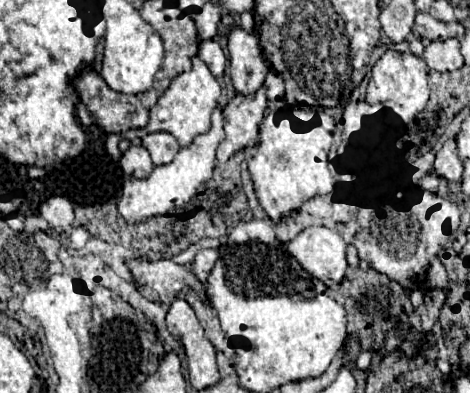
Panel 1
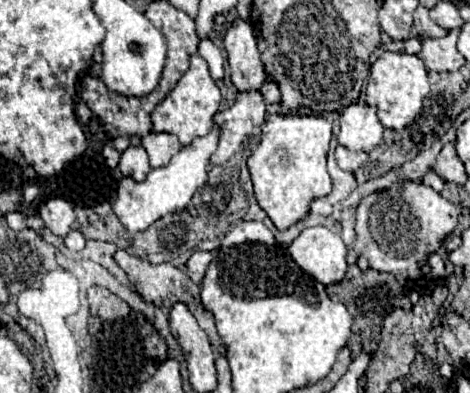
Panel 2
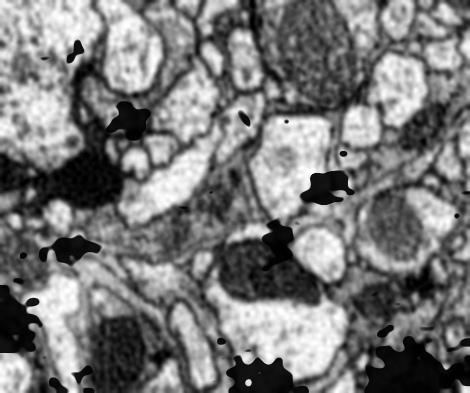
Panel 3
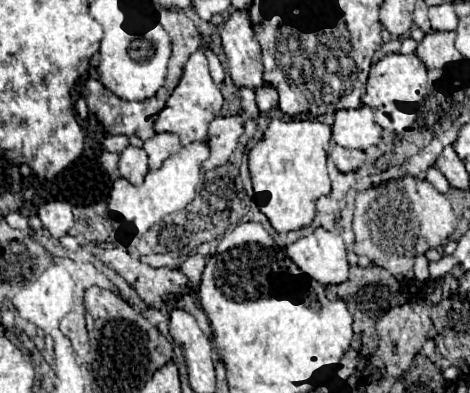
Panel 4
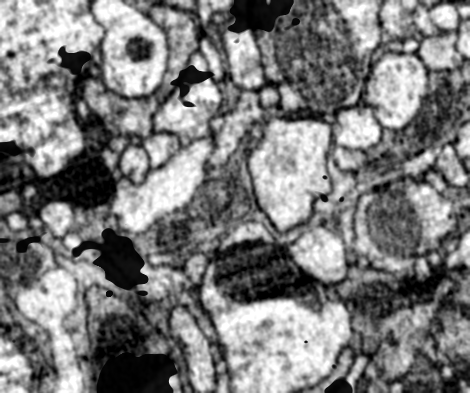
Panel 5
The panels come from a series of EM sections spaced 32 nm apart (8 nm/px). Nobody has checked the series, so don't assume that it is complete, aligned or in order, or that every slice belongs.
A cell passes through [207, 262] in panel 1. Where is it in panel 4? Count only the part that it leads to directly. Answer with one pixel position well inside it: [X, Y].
[194, 267]

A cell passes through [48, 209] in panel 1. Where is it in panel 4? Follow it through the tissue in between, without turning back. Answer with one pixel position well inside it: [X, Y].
[57, 216]

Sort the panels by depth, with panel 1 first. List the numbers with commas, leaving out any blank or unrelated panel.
1, 3, 2, 5, 4

